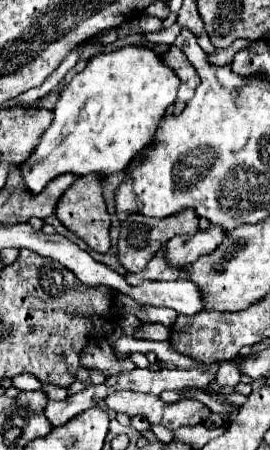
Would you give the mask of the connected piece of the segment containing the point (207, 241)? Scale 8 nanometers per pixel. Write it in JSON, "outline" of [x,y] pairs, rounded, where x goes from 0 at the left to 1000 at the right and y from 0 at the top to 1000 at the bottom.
{"outline":[[[781,498],[767,511],[722,516],[722,524],[648,524],[648,533],[619,538],[619,578],[678,596],[700,582],[722,582],[737,569],[789,560],[833,529],[826,507],[811,498]]]}

